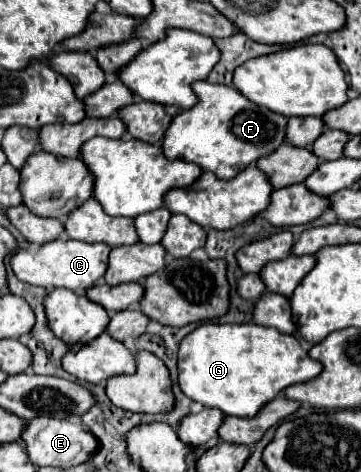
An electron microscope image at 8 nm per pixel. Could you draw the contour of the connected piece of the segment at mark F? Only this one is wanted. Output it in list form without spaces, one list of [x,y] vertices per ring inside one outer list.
[[[202,80],[194,82],[192,90],[196,92],[198,102],[176,114],[164,134],[162,150],[168,160],[194,162],[202,170],[210,170],[218,178],[230,180],[250,162],[274,152],[284,142],[286,116],[252,104],[232,86]]]

